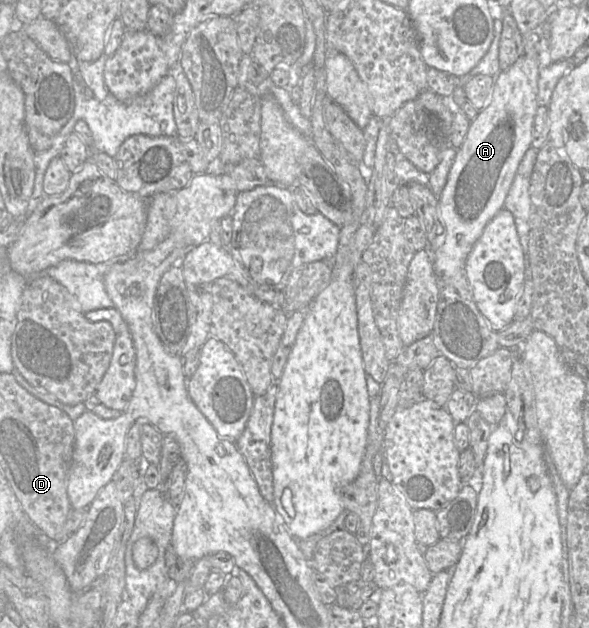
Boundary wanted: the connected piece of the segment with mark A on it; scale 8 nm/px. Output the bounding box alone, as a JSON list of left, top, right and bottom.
[431,55,545,281]

